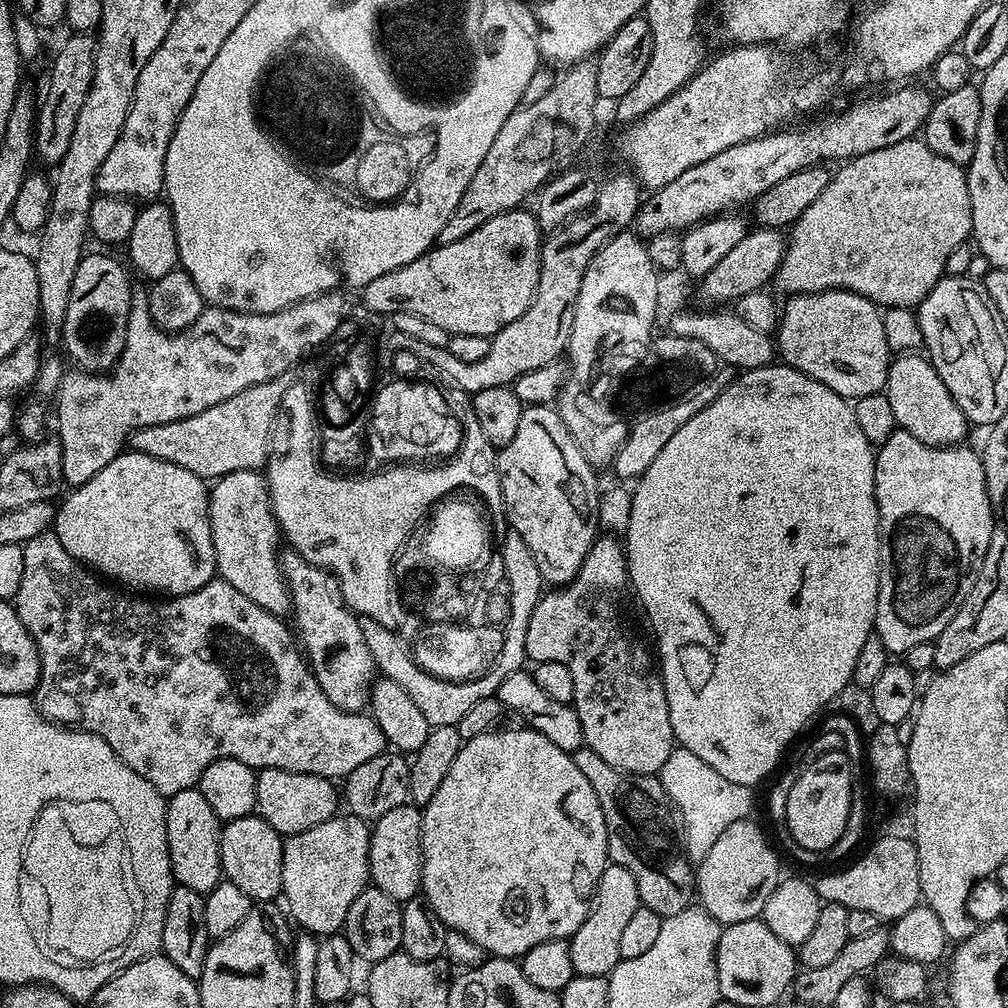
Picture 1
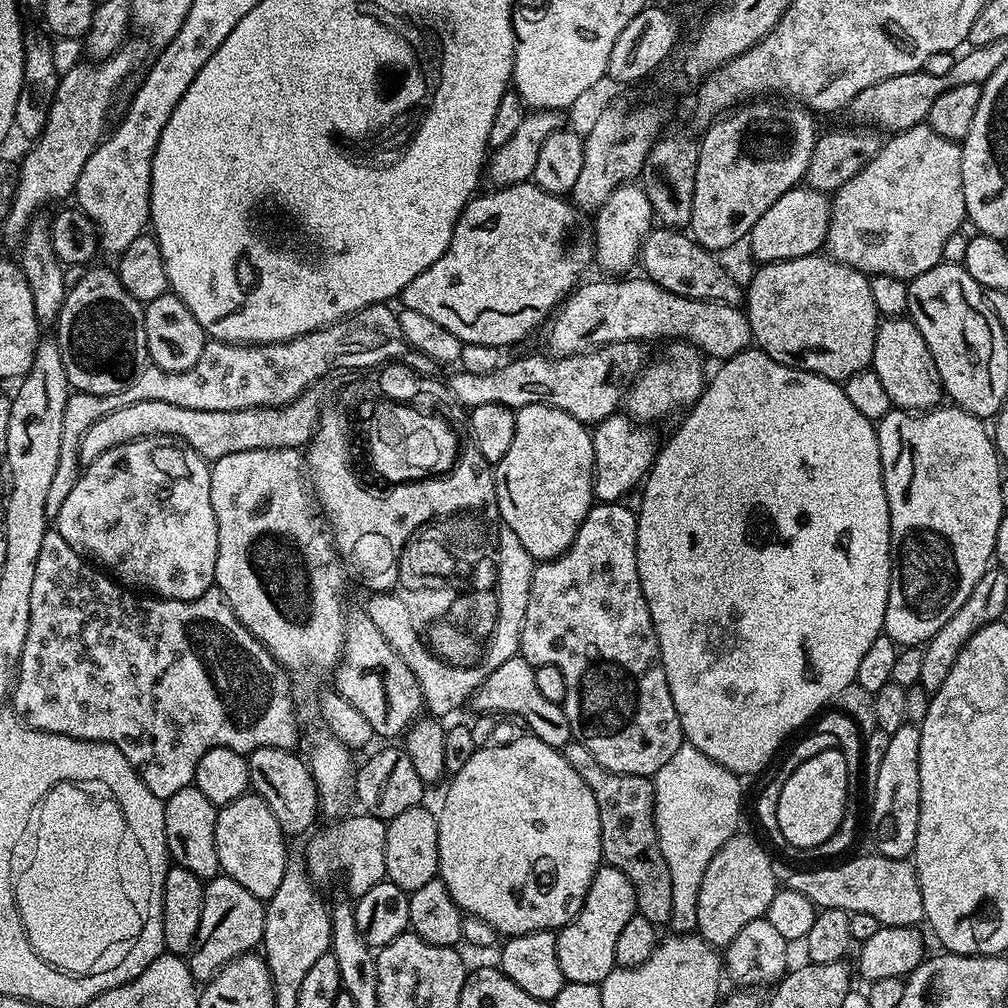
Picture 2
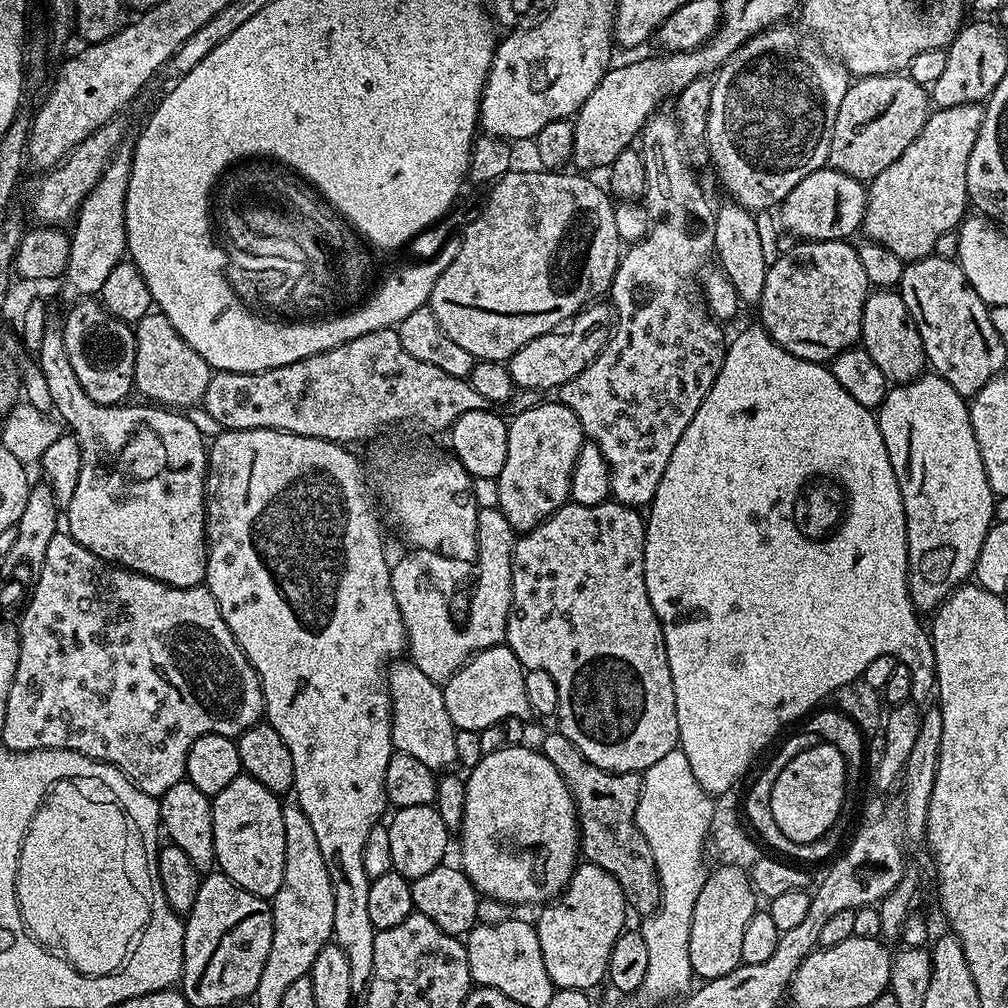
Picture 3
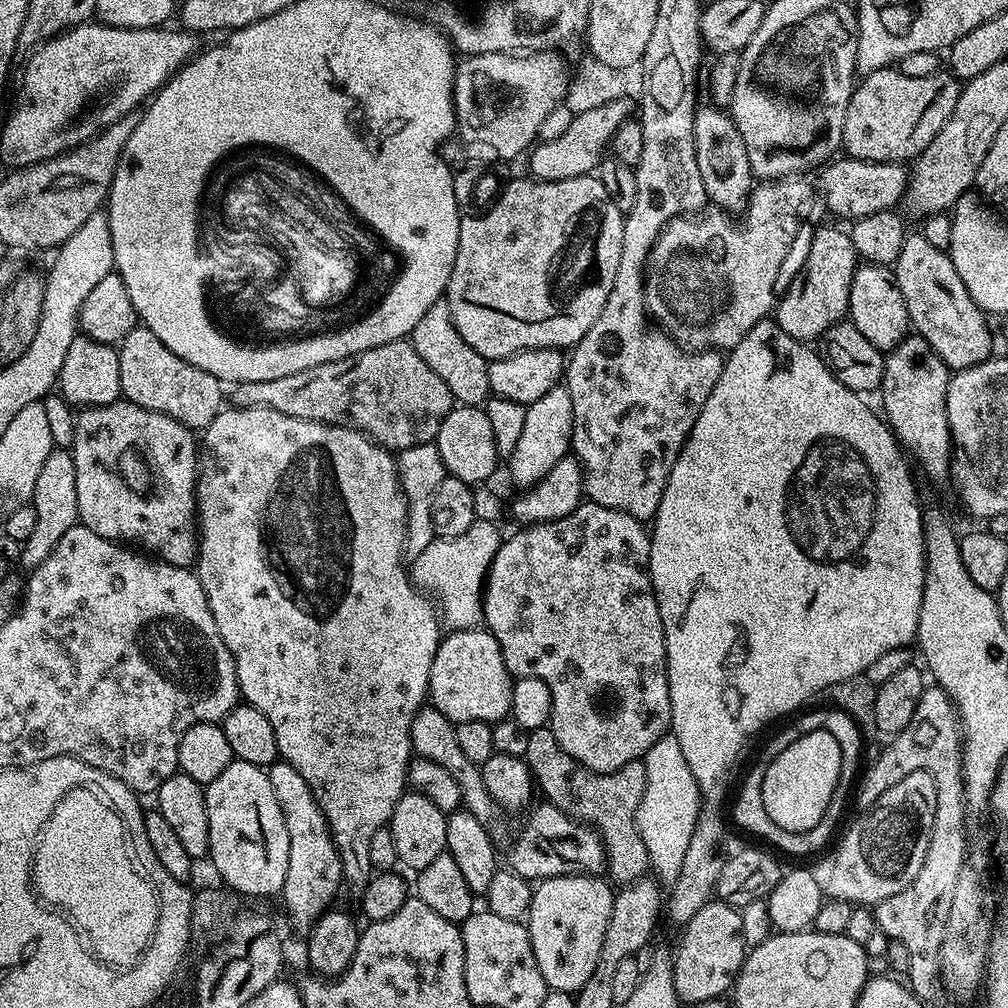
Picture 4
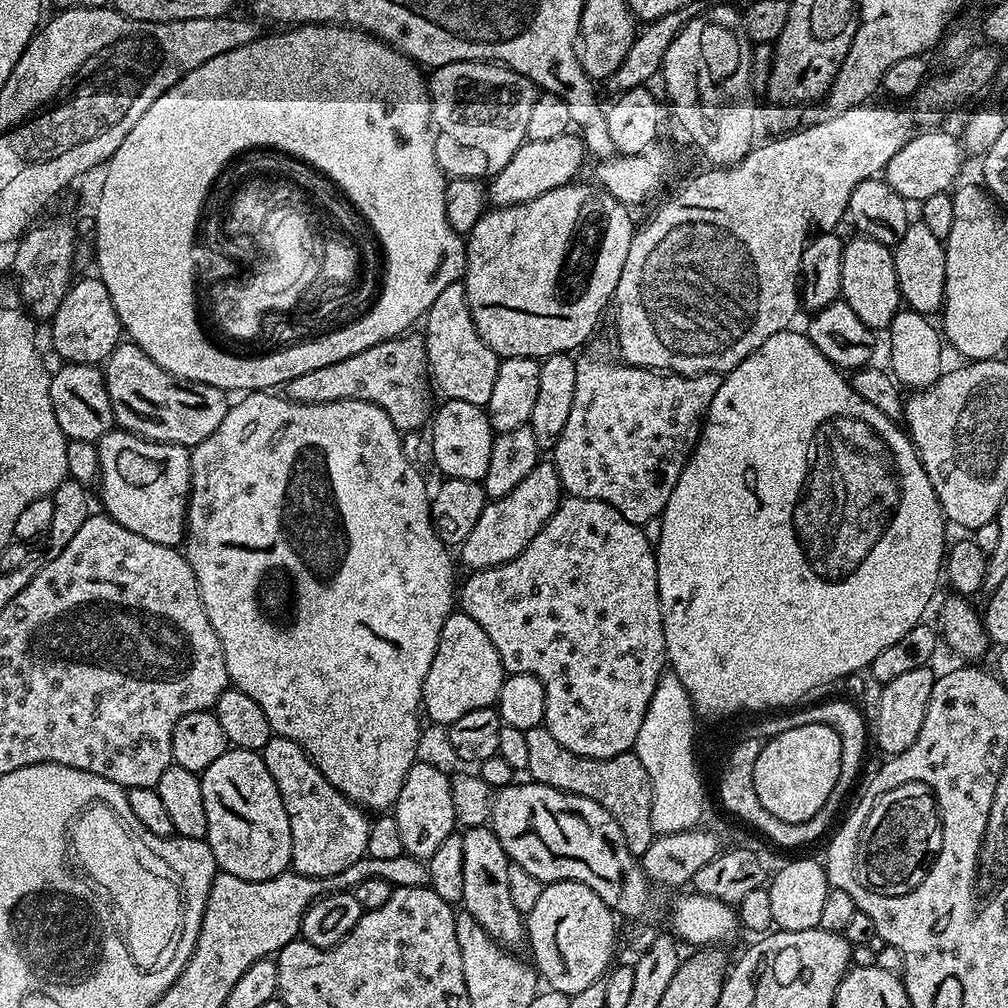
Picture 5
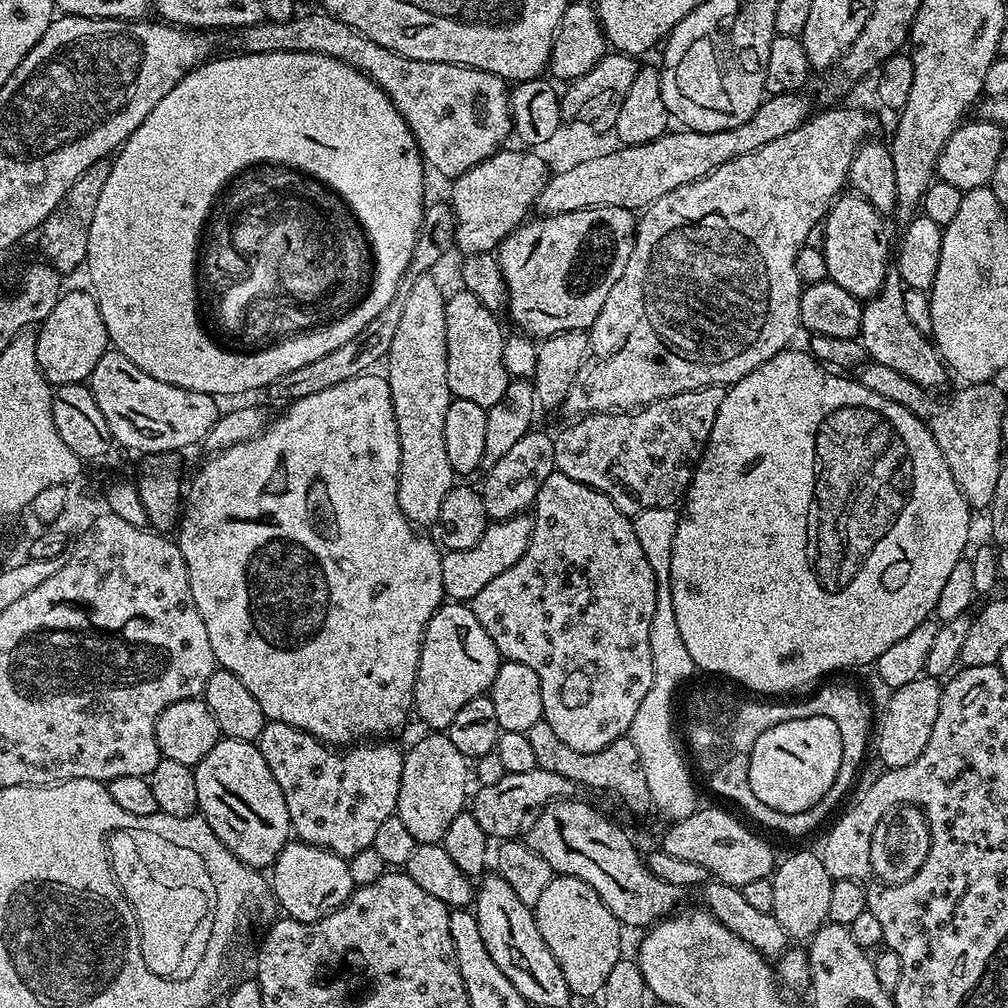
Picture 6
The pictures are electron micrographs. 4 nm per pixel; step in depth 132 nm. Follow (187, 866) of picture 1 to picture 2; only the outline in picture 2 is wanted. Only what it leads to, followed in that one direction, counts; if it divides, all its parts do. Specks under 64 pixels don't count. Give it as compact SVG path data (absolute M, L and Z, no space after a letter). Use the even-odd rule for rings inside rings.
M195 786L178 790L178 794L164 801L166 846L171 863L177 868L190 870L190 874L205 882L221 875L216 845L217 811L217 805L212 804L210 798L206 798L206 794L202 794L202 790Z

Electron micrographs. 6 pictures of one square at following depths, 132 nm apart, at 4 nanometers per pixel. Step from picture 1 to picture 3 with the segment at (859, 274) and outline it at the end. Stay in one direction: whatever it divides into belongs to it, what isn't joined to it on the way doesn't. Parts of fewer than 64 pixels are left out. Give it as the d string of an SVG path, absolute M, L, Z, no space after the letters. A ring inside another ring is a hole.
M963 104L929 111L926 126L922 126L922 134L918 134L918 138L906 146L902 158L886 166L886 170L882 170L882 174L878 174L867 185L868 201L862 225L863 235L867 239L886 246L886 250L898 254L898 258L905 262L911 262L933 255L938 238L961 227L970 208L966 166L970 162L970 150L974 150L974 142L978 142L978 130L983 117L984 110L980 104Z

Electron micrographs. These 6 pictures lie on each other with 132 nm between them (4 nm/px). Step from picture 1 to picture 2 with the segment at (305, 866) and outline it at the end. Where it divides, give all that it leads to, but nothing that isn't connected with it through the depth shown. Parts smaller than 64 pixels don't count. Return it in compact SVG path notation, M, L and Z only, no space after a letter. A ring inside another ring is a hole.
M359 814L345 815L337 819L325 832L320 832L308 844L308 852L303 853L304 863L308 865L308 874L313 881L332 880L341 876L352 898L358 898L370 890L379 880L385 879L386 870L386 830L385 821L377 816Z

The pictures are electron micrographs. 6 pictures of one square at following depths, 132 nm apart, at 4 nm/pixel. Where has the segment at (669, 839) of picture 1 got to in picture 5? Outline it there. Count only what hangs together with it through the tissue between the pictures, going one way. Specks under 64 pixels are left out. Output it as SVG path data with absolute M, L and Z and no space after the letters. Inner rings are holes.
M543 726L524 733L527 743L526 772L532 775L529 777L535 783L554 786L554 790L578 794L598 802L598 806L605 808L614 822L622 826L626 846L630 846L637 858L650 850L650 842L658 835L652 825L652 783L650 774L646 774L646 766L642 766L635 751L629 750L614 758L599 760L566 750L566 746L562 746L562 742L558 742L558 738L554 738L554 734Z

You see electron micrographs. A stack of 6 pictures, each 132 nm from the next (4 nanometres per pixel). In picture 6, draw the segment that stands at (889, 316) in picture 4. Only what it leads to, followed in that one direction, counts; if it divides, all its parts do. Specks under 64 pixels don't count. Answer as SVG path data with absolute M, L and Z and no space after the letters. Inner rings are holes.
M841 194L832 201L828 215L822 221L822 232L824 228L822 251L826 258L828 279L842 286L842 290L850 290L850 294L854 294L861 302L867 302L879 294L890 271L888 232L884 229L884 220L885 217L876 212L874 206L870 206L870 202L866 202L862 197L855 194Z

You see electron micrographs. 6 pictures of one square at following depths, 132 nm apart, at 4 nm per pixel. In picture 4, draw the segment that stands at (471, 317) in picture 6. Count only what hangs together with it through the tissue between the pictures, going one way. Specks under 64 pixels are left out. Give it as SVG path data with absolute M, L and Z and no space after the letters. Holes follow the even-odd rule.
M447 299L435 300L426 310L426 314L418 318L418 324L410 333L410 339L414 350L418 350L418 358L422 358L422 362L426 362L426 366L430 366L430 370L434 370L434 374L438 374L442 382L446 382L452 399L457 405L480 406L489 399L488 361L482 354L478 354L478 350L474 350L474 346L466 343L466 338L462 338L462 334L458 334L450 318L450 306Z

